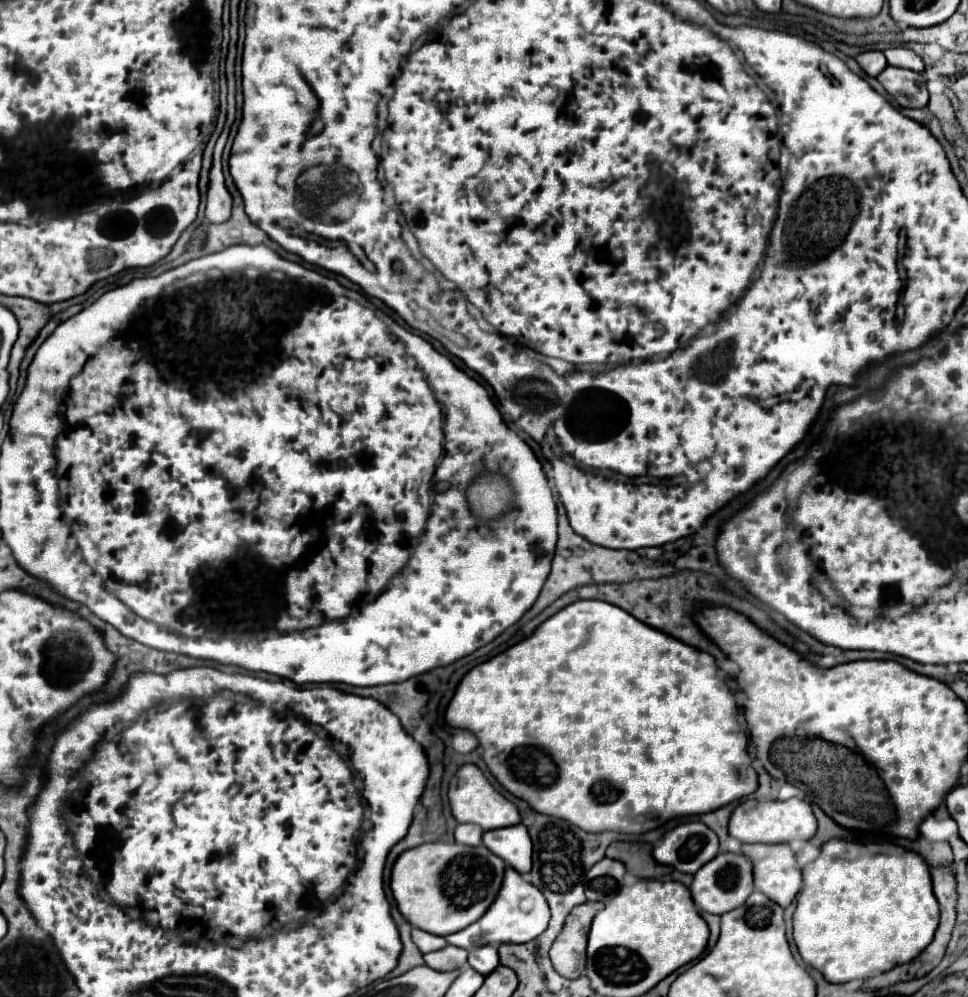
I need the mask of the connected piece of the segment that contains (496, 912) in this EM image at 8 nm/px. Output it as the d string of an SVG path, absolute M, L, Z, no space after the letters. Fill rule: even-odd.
M508 866L500 892L496 900L490 904L484 918L476 920L474 924L466 926L460 932L446 936L446 942L458 948L464 948L464 950L472 950L472 948L486 946L486 944L504 944L504 942L524 944L540 936L546 930L548 922L550 922L550 910L548 910L548 902L542 896L542 892L536 890L536 886L532 886L530 882L524 882L522 876Z

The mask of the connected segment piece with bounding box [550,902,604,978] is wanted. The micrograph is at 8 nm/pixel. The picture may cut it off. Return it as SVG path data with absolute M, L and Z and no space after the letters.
M586 902L576 906L556 942L550 948L550 960L554 970L564 978L578 978L586 966L586 942L592 918L604 908L602 902Z

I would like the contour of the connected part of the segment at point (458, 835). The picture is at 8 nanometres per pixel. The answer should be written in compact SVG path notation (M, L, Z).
M458 824L454 828L454 840L458 844L466 844L466 846L480 846L482 834L484 834L484 830L476 824Z

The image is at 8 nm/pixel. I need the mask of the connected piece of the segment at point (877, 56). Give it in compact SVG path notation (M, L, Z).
M862 52L856 56L858 64L870 74L870 76L878 76L880 70L884 70L884 66L888 66L884 52Z

